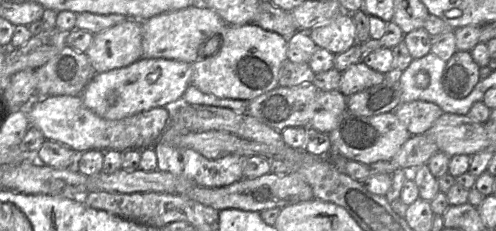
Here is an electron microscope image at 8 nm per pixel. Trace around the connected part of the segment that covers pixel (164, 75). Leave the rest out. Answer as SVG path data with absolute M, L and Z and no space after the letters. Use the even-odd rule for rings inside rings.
M140 58L136 62L103 73L96 73L88 82L81 98L96 115L120 120L153 108L173 108L191 84L191 64L164 58Z

